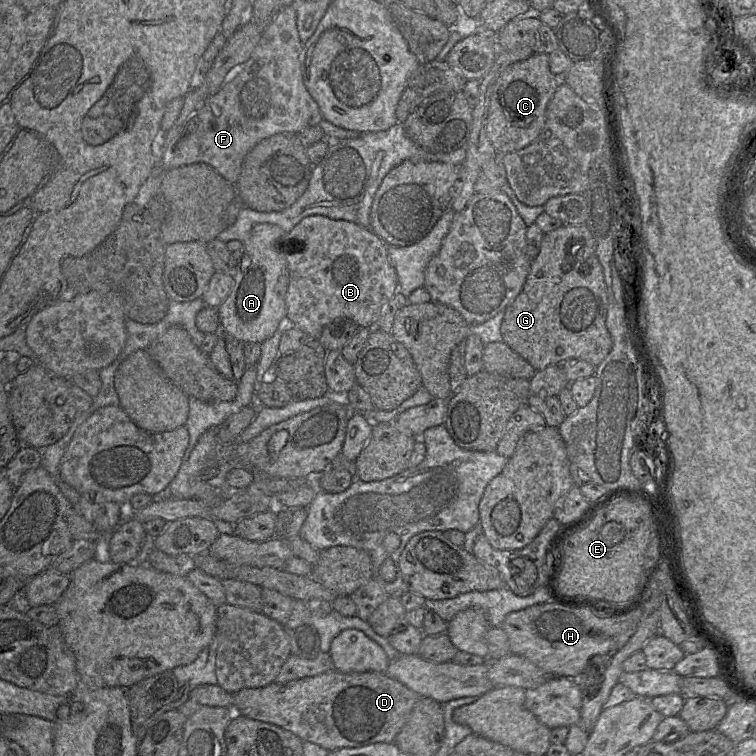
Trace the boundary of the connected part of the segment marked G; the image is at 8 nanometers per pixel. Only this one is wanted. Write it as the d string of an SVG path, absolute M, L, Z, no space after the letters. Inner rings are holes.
M585 224L562 225L544 234L540 250L531 260L522 290L504 310L500 326L502 342L525 359L535 371L543 370L549 365L562 364L567 359L584 360L597 366L612 348L605 322L607 310L607 287L591 232ZM572 241L575 241L576 247L569 250Z

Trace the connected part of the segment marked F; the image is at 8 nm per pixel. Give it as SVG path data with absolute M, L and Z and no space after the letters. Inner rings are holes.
M291 5L279 10L249 60L260 64L260 69L254 71L253 64L239 67L217 93L206 98L190 117L187 131L173 152L162 159L165 170L207 163L235 184L246 155L259 141L278 133L297 134L321 122L318 104L303 82L304 45L297 30L296 10Z

